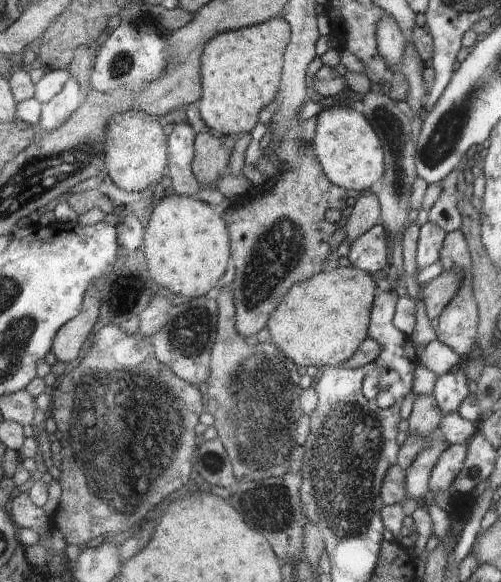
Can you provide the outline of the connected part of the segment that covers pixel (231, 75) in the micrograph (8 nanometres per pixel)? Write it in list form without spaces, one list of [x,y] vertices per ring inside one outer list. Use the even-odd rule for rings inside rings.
[[[281,17],[217,34],[204,46],[200,76],[203,93],[197,105],[206,126],[234,137],[251,132],[261,108],[273,102],[279,90],[283,52],[288,49],[289,26]]]

